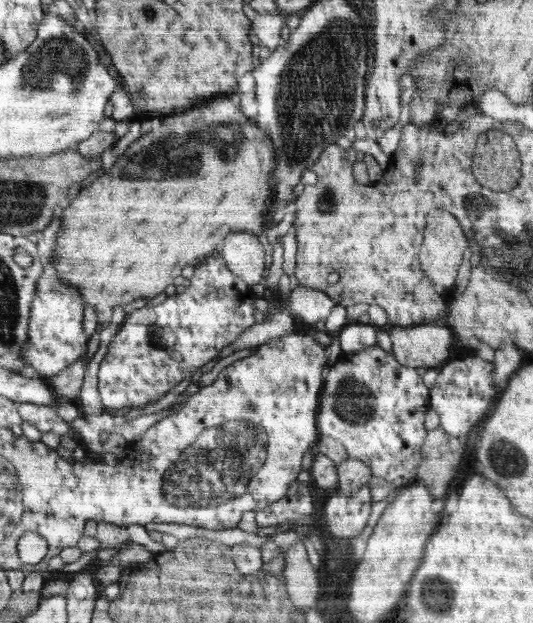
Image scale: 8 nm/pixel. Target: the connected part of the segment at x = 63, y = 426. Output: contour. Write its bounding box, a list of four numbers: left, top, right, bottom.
[18,402,72,436]

